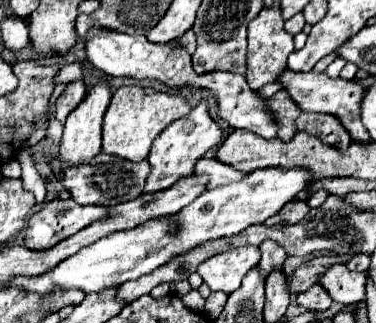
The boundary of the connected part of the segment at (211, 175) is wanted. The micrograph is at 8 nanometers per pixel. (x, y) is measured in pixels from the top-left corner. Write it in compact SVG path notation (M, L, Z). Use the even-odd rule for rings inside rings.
M202 157L196 161L194 165L194 175L198 177L206 177L208 183L206 187L220 187L220 185L230 185L238 179L242 179L244 171L238 171L226 163L220 163L218 159L208 159L208 157Z

